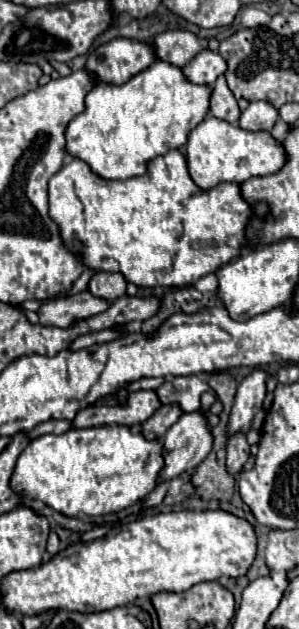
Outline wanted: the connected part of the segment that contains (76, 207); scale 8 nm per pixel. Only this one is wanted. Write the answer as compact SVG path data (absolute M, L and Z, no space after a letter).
M179 150L149 160L147 172L137 178L105 180L97 176L87 162L73 158L49 180L49 216L59 228L61 242L83 266L97 270L91 276L87 290L107 302L115 302L126 294L127 282L141 288L155 284L183 288L205 274L217 272L223 264L243 252L243 226L247 226L247 214L251 214L251 208L239 198L239 184L225 182L211 190L199 190L191 182L187 162Z

